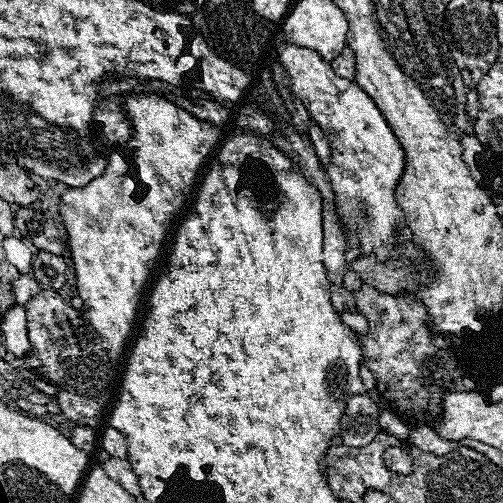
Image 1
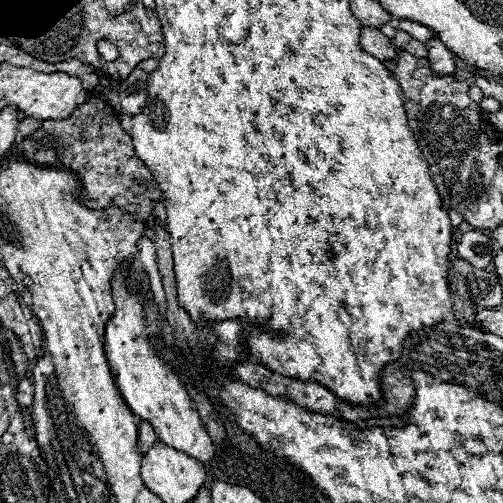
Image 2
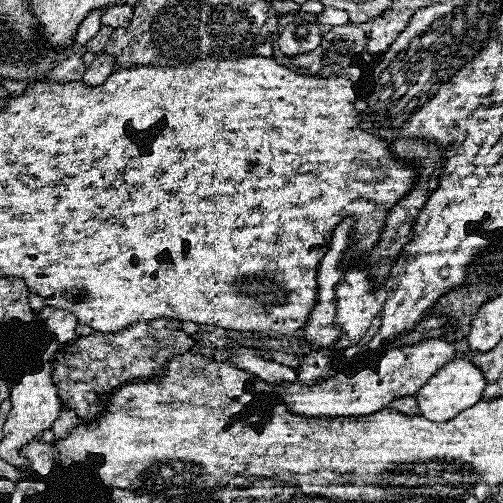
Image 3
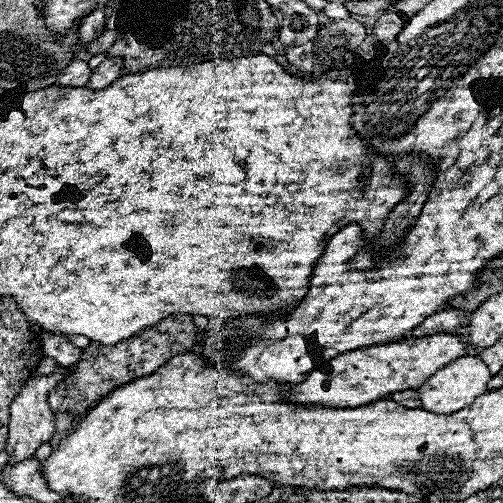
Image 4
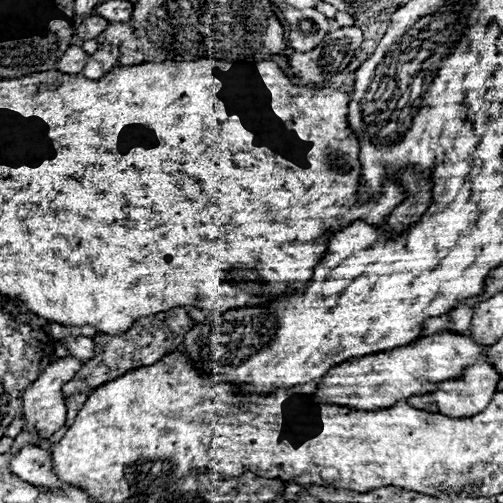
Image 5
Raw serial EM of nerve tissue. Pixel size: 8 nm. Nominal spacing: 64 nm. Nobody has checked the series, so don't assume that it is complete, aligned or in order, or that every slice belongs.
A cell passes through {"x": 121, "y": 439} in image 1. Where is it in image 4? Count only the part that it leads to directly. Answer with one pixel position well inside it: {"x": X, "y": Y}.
{"x": 110, "y": 70}

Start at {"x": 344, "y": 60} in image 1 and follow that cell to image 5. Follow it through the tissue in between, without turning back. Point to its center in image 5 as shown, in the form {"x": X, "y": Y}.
{"x": 424, "y": 403}

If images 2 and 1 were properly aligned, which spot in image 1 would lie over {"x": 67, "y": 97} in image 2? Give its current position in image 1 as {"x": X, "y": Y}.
{"x": 438, "y": 414}

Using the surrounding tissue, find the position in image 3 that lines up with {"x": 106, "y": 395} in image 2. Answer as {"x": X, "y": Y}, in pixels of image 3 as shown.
{"x": 350, "y": 432}

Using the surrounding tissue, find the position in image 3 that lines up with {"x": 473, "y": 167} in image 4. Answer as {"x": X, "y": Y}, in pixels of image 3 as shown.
{"x": 473, "y": 161}

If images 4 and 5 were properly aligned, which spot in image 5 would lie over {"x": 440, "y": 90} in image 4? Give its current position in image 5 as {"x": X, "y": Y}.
{"x": 425, "y": 87}

